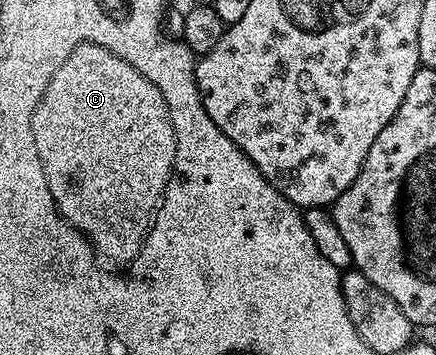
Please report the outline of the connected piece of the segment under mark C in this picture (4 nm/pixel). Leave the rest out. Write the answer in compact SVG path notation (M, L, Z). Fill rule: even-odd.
M83 43L60 65L57 73L53 73L53 77L33 113L31 128L33 129L33 141L37 144L37 157L41 157L45 181L49 185L49 193L53 193L55 207L63 214L67 222L72 223L76 229L87 236L87 242L91 244L100 260L108 259L112 263L110 266L115 269L126 268L138 257L140 249L143 248L143 241L147 238L147 232L151 230L151 221L163 198L163 190L167 188L167 183L173 178L175 134L173 133L173 121L169 121L169 109L165 105L165 97L161 97L159 90L144 75L137 73L137 69L133 69L133 65L129 65L109 49L96 43Z

